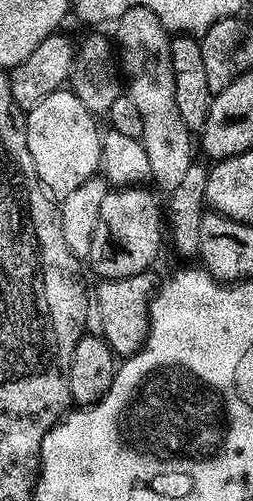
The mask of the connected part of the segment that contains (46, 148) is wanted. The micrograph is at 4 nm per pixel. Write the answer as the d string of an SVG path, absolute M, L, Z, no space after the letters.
M59 90L48 94L48 98L41 100L35 108L29 109L25 113L26 118L26 137L28 138L28 154L32 154L32 162L36 166L36 174L42 180L42 187L46 189L47 192L53 194L55 197L61 198L72 194L72 190L76 190L80 185L89 180L91 176L95 175L99 171L100 165L102 163L102 137L100 135L100 127L96 121L95 113L88 110L88 106L84 106L84 102L80 102L80 98L76 98L76 94L69 90Z

